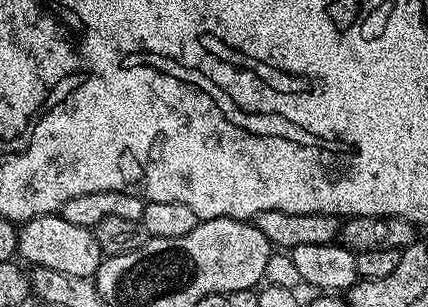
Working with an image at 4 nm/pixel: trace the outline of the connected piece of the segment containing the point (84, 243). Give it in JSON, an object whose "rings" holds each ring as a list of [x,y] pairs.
{"rings":[[[59,215],[35,217],[23,222],[16,234],[16,252],[21,262],[29,261],[29,266],[37,269],[62,271],[62,275],[95,278],[102,260],[98,239],[93,230],[66,223]]]}

